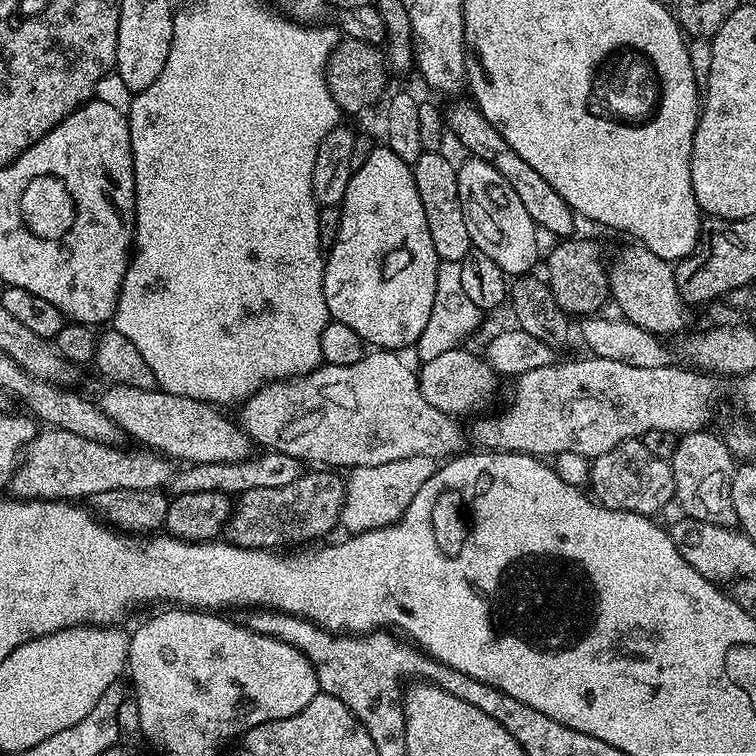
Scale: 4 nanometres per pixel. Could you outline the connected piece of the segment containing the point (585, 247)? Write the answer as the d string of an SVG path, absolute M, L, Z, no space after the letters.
M564 238L552 248L552 253L548 256L548 275L546 281L551 288L555 302L572 318L587 318L593 314L599 313L600 308L610 300L608 291L608 269L609 265L604 264L604 256L600 253L600 248L592 240L576 240L577 238Z

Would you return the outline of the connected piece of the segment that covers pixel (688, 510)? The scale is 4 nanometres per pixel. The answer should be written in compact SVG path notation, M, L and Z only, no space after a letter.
M712 430L683 433L679 437L670 463L676 487L674 500L677 505L680 503L684 516L693 516L695 520L710 522L723 528L737 527L734 494L730 494L730 486L738 460L725 446L723 435L715 436Z

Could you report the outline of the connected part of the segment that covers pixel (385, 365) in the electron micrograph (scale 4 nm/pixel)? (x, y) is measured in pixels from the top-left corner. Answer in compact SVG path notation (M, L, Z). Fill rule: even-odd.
M372 350L358 362L354 362L354 366L334 366L333 364L321 363L320 367L306 373L305 376L298 376L291 380L273 380L272 383L267 384L264 388L259 388L254 395L243 401L242 407L239 409L241 412L238 424L248 435L249 440L259 447L261 444L261 449L281 452L301 462L313 460L316 463L313 465L327 466L332 470L351 470L362 466L382 466L386 462L398 462L398 458L414 458L415 456L428 456L432 460L440 462L445 458L461 455L466 448L466 445L464 445L466 432L465 429L464 432L460 429L459 423L461 421L457 417L448 415L447 412L430 406L430 402L426 402L426 398L422 398L422 390L420 389L417 373L410 365L404 364L404 360L400 356L403 355L397 354L392 350Z

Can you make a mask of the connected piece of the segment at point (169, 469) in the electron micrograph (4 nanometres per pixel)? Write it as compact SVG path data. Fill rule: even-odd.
M61 428L41 431L22 456L22 463L11 478L11 495L21 500L66 500L84 502L94 494L106 494L106 490L160 490L174 473L174 464L169 457L151 450L127 452L127 447L102 442L90 442L90 438L78 438Z

